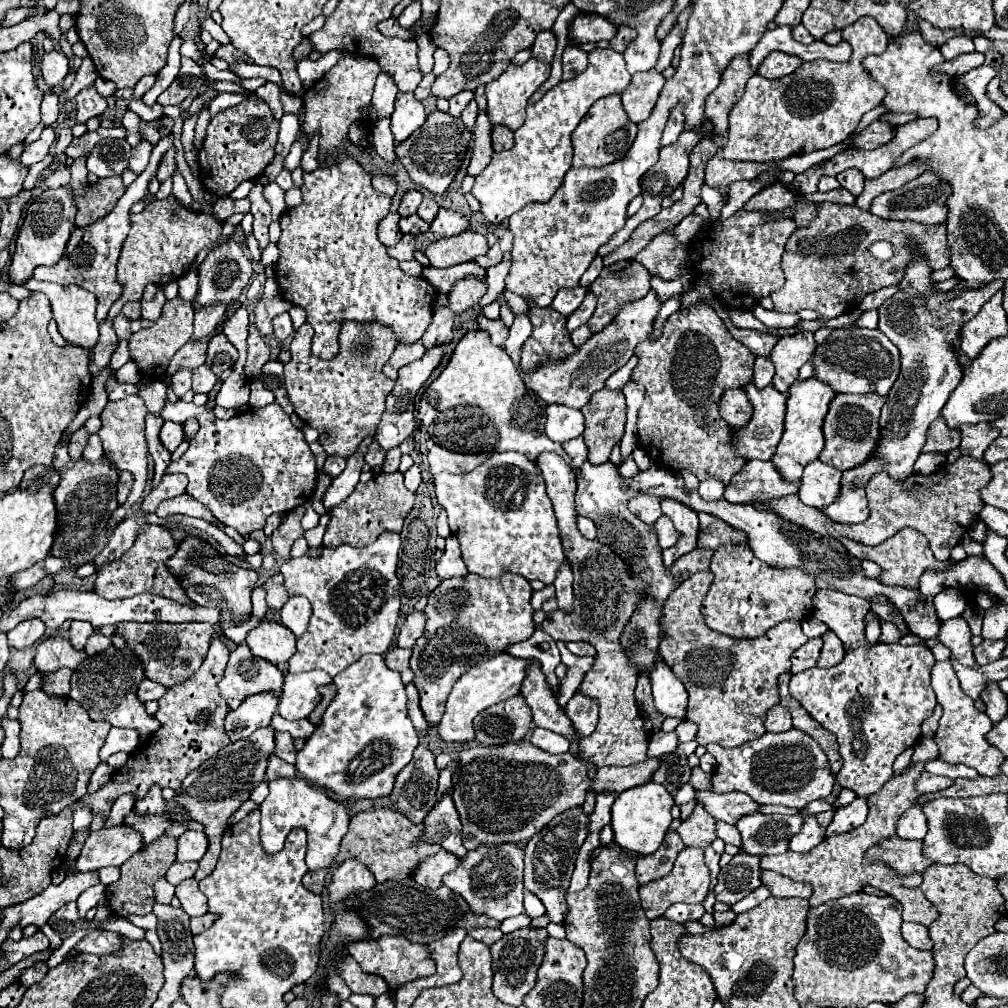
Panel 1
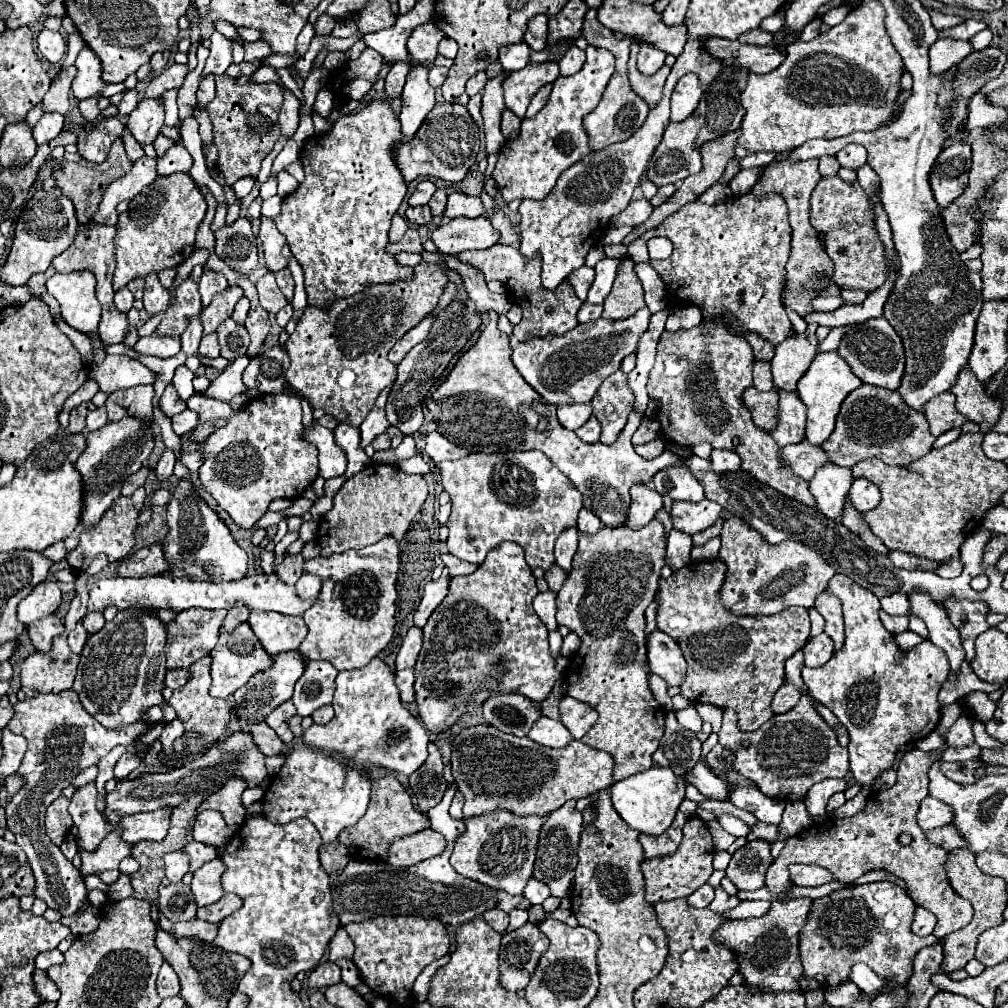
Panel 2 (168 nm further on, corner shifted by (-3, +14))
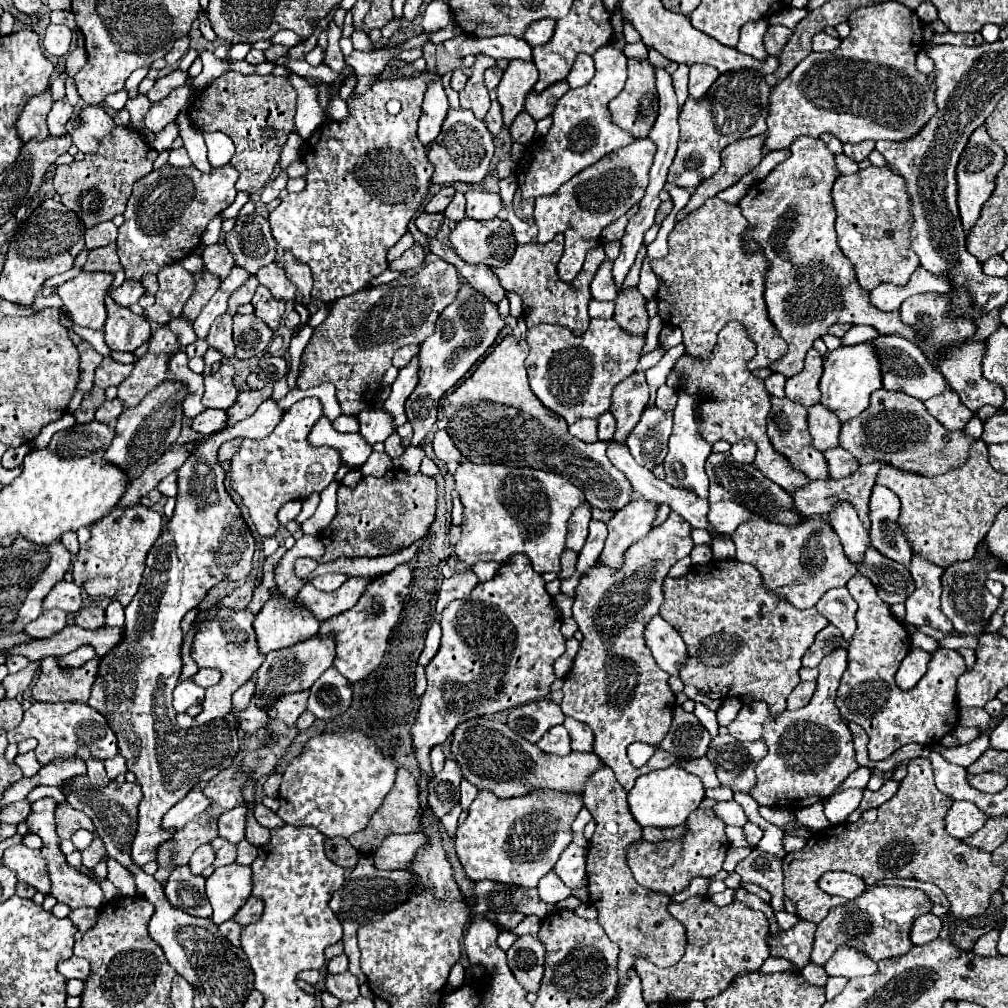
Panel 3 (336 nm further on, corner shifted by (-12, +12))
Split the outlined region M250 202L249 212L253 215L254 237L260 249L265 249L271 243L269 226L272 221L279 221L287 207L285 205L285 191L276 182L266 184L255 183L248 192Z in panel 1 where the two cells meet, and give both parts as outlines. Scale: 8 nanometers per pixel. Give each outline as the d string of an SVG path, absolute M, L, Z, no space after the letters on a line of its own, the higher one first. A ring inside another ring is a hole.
M268 182L264 187L264 197L271 206L271 219L279 221L287 207L285 205L285 191L276 182Z
M255 183L248 192L247 199L250 202L249 212L253 215L253 231L254 237L257 239L260 249L265 249L271 243L269 234L269 226L272 223L271 206L264 197L265 184Z

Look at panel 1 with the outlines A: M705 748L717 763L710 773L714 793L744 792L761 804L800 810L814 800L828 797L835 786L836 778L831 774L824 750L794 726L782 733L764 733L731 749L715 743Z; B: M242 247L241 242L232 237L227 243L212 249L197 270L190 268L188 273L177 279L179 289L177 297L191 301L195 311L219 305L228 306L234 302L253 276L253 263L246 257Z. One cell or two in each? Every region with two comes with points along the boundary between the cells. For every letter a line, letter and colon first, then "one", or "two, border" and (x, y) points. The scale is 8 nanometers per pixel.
A: one
B: two, border (197, 270), (197, 290), (191, 302)

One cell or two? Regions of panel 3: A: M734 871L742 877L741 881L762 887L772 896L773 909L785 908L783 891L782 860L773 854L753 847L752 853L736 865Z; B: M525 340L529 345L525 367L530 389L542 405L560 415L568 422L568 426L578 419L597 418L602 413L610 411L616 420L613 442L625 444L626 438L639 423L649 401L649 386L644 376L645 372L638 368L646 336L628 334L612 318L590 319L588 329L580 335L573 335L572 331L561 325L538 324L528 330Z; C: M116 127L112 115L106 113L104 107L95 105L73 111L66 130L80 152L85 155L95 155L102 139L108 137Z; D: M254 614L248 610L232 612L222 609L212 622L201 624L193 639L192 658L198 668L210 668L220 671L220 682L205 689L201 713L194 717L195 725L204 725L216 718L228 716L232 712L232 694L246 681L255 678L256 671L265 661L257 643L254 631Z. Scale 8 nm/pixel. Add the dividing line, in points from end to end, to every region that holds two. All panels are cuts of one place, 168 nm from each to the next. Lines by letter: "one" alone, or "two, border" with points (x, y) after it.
A: one
B: two, border (638, 370), (636, 369), (614, 386), (611, 391), (609, 410)
C: one
D: one

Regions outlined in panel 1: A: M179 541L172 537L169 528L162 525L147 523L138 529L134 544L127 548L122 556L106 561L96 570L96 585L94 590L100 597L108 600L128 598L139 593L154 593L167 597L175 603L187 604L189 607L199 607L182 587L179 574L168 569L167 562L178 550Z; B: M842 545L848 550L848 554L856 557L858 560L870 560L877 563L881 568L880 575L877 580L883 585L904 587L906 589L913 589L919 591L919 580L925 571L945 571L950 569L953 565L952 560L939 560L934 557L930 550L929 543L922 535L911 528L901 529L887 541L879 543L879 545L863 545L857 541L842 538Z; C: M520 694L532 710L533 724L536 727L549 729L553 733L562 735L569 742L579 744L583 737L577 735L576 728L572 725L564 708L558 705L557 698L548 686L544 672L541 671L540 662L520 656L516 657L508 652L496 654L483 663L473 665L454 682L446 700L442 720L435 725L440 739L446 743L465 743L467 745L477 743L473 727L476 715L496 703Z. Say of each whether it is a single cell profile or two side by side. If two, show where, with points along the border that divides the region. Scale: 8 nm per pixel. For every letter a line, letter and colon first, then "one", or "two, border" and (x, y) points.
A: one
B: one
C: two, border (532, 660), (527, 669), (527, 675), (523, 680), (521, 693)

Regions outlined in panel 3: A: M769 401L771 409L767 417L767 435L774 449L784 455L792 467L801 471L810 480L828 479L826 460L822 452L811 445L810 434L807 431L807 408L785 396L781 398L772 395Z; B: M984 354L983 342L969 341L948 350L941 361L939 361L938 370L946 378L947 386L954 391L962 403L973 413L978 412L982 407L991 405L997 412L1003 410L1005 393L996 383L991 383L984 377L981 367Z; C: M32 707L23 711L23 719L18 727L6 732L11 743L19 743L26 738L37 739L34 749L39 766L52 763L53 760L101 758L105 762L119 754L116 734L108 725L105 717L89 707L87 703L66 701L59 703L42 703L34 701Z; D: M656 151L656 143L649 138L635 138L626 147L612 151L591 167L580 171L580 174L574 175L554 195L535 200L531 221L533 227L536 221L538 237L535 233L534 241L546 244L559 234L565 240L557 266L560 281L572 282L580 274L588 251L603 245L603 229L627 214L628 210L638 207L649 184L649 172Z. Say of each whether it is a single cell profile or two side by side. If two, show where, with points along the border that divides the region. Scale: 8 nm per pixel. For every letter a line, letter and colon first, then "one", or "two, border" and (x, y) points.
A: one
B: one
C: one
D: one

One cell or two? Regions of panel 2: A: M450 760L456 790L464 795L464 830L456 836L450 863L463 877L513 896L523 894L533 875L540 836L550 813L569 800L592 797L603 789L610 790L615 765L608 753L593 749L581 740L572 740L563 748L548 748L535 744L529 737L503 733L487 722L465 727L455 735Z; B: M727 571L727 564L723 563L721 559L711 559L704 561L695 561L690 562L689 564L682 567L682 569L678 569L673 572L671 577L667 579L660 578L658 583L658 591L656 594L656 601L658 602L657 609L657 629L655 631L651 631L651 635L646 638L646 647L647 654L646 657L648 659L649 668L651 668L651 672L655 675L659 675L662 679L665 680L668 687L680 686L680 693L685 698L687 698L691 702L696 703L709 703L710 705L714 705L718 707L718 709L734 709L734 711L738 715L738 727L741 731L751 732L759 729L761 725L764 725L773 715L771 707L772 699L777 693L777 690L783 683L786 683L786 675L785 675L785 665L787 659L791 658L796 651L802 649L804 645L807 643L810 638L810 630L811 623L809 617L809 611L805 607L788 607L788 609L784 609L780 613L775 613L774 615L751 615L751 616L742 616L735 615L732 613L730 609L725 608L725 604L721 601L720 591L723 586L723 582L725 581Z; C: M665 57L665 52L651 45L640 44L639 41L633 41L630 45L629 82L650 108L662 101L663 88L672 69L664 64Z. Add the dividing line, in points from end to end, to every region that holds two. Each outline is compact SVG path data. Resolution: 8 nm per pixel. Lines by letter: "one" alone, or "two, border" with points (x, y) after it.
A: two, border (548, 815), (533, 813), (523, 815), (512, 812), (509, 809), (495, 808), (464, 818)
B: two, border (657, 628), (671, 636), (680, 647), (686, 665), (684, 677), (680, 685)
C: two, border (640, 44), (635, 65), (642, 74), (648, 77), (653, 75), (663, 63)

